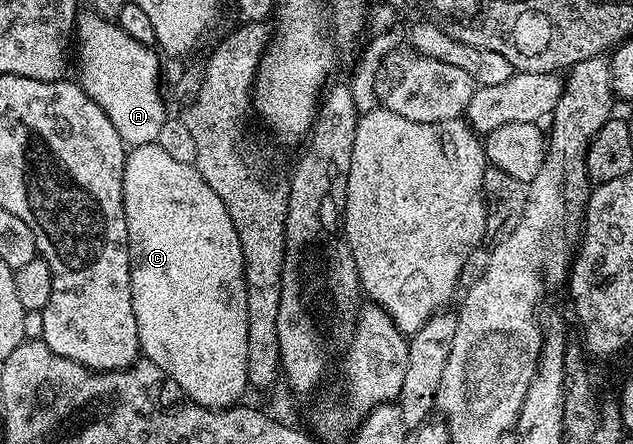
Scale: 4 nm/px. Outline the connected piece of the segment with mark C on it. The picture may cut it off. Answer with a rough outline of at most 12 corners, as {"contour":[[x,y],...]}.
{"contour":[[125,156],[140,352],[196,405],[249,388],[242,243],[195,164]]}

